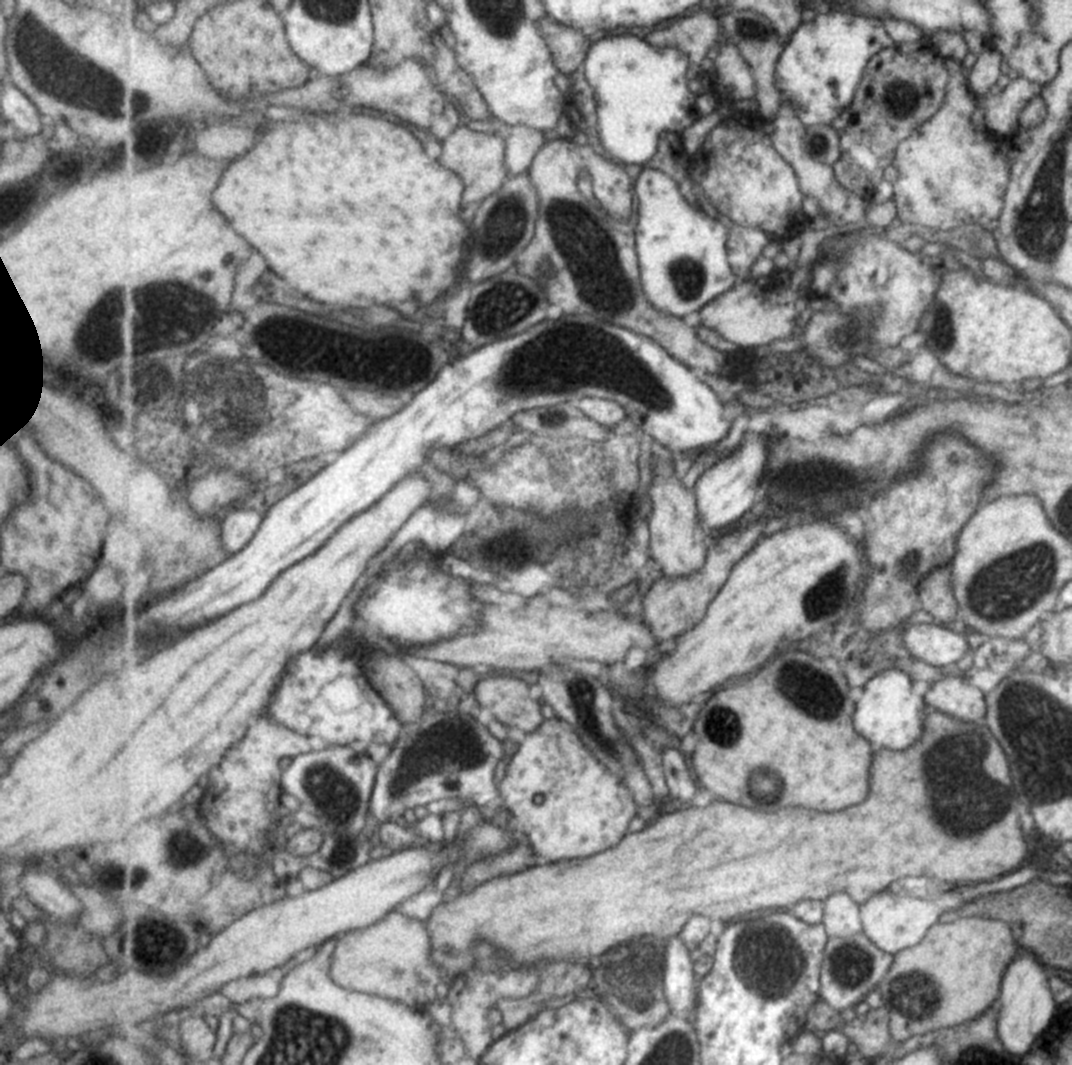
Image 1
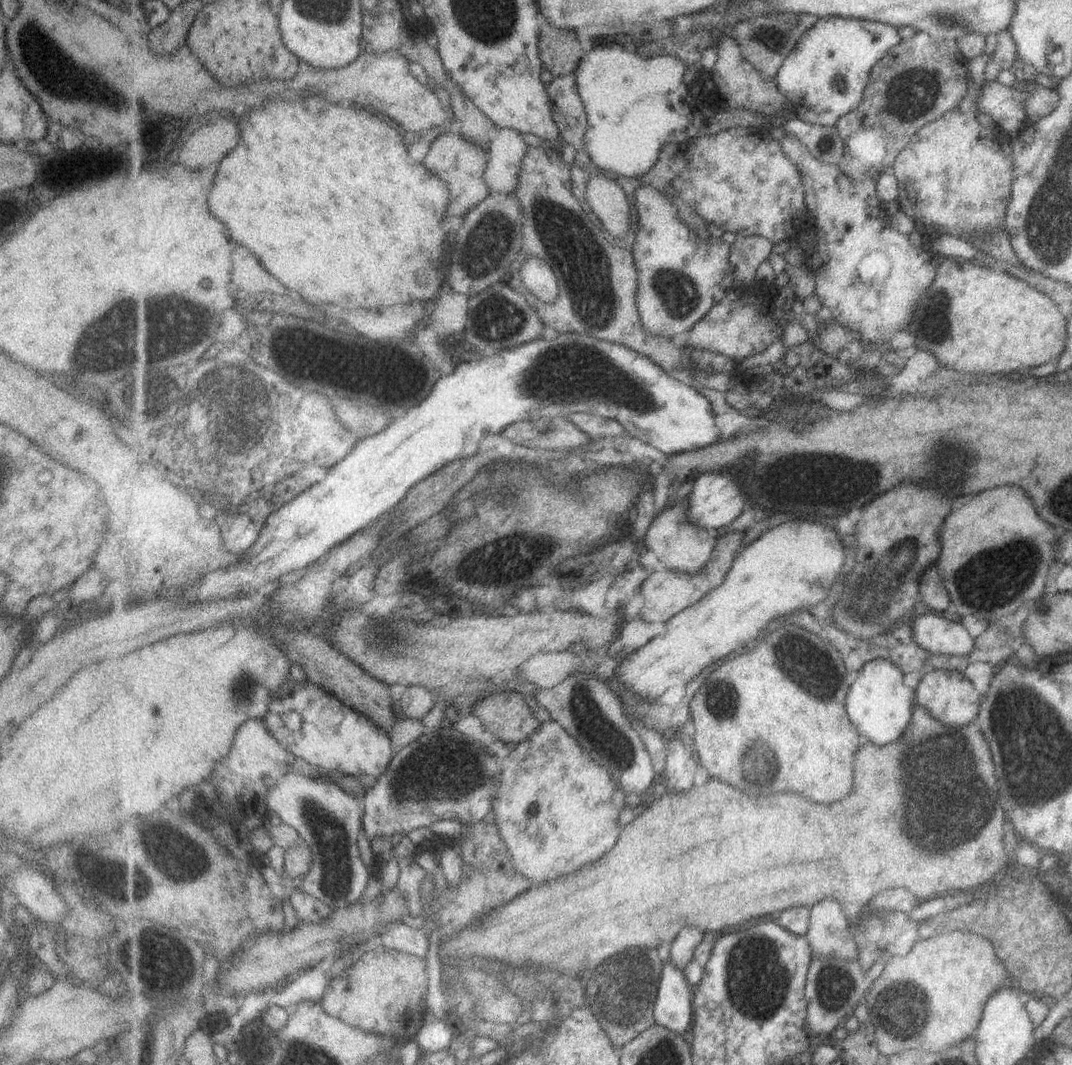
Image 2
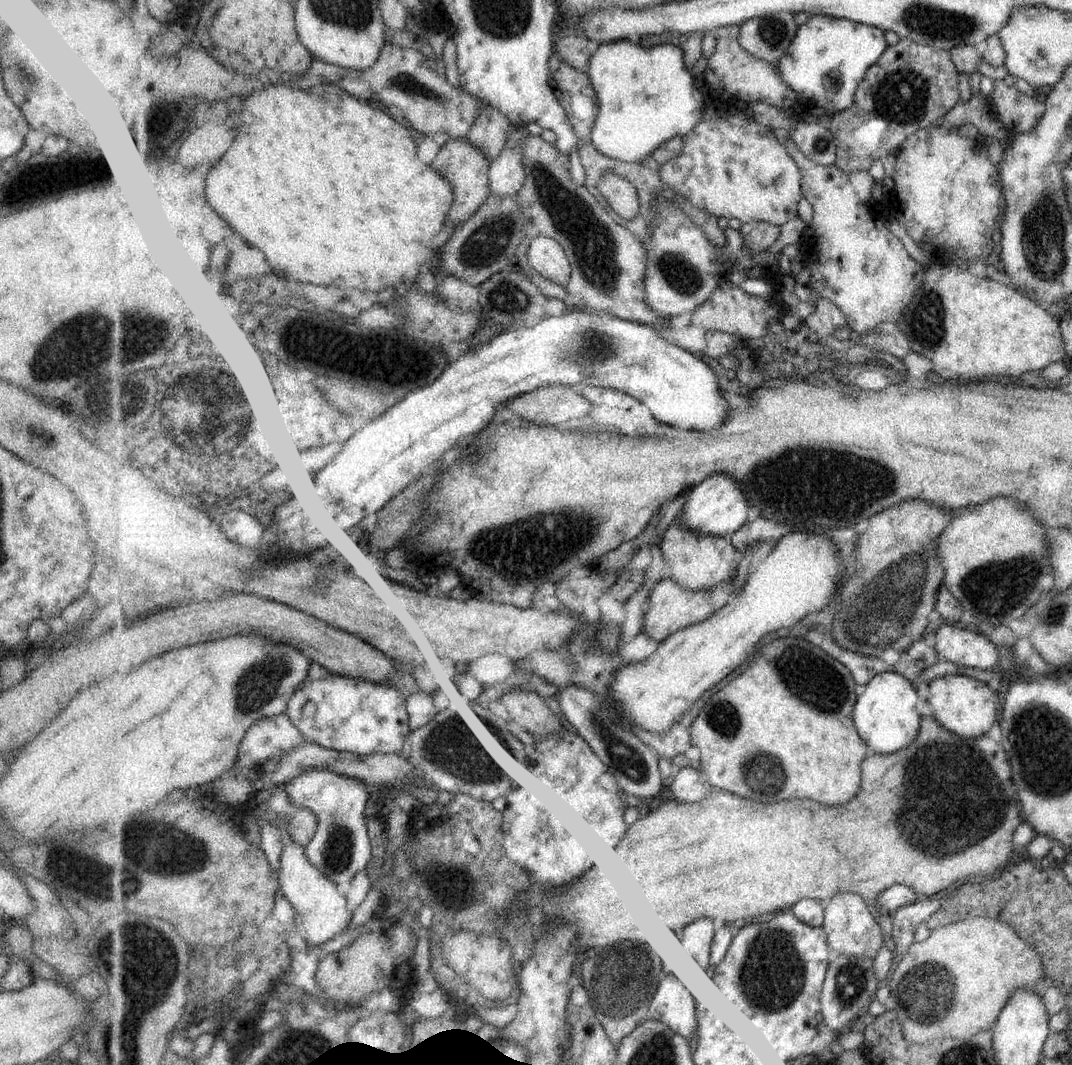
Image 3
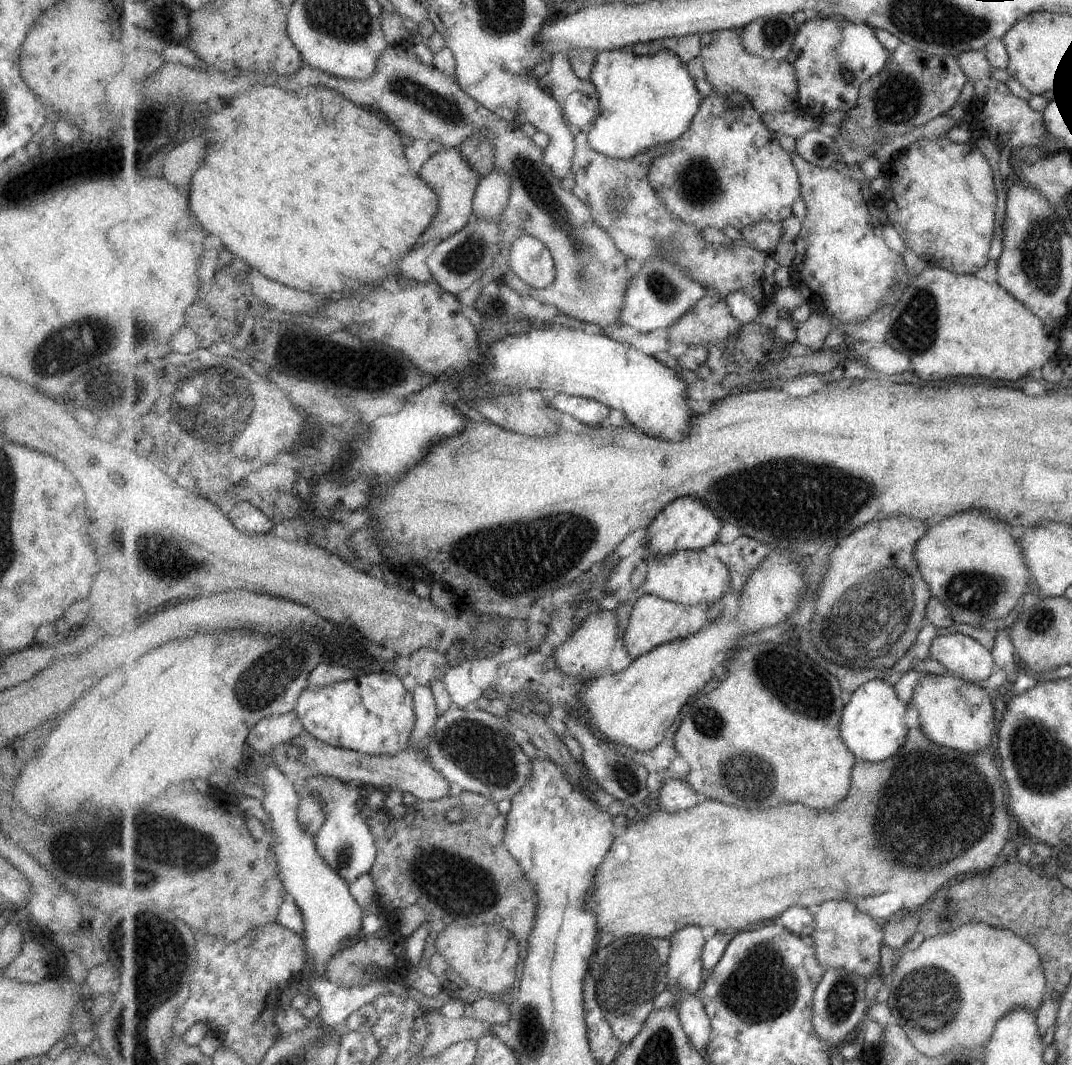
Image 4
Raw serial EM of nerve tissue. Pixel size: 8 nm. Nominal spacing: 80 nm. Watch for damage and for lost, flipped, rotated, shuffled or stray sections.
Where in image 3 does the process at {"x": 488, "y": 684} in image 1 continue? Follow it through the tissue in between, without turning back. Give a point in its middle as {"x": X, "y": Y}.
{"x": 527, "y": 708}

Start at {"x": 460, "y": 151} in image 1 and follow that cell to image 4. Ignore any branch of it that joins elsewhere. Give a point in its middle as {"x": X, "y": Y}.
{"x": 449, "y": 173}

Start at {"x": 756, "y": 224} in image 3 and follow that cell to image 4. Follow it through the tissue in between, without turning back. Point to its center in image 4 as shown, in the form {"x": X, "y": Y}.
{"x": 764, "y": 236}

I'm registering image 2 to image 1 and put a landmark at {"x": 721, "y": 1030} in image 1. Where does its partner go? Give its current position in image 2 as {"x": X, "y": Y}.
{"x": 711, "y": 1040}

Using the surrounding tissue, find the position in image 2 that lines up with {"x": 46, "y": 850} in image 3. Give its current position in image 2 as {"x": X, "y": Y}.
{"x": 57, "y": 843}

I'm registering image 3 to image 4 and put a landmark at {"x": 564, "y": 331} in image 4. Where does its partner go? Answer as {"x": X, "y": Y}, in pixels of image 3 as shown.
{"x": 578, "y": 321}

